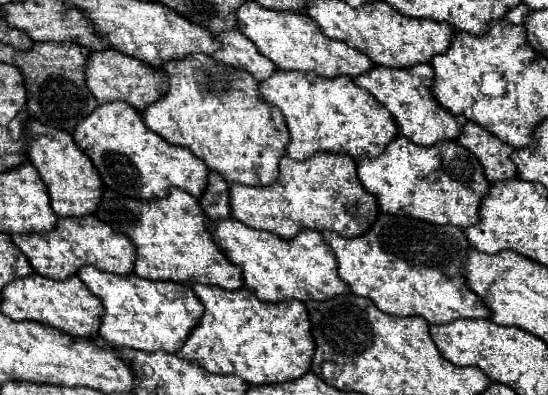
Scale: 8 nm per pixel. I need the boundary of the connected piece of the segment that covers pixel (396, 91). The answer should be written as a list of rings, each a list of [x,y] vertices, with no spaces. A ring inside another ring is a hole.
[[[416,64],[410,68],[388,68],[388,66],[374,66],[368,72],[354,78],[356,86],[368,90],[396,120],[398,132],[418,146],[432,146],[440,140],[454,140],[460,128],[468,122],[464,116],[452,116],[444,110],[430,92],[432,82],[432,66],[430,64]]]

